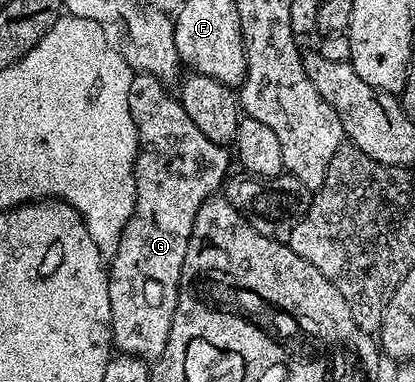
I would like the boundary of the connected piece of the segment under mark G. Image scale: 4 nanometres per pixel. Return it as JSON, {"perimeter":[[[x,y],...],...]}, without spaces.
{"perimeter":[[[136,73],[127,85],[129,116],[133,116],[139,137],[139,154],[135,157],[135,210],[121,232],[117,252],[110,255],[107,275],[114,349],[119,354],[129,354],[144,360],[157,359],[161,352],[165,352],[169,328],[173,324],[173,312],[177,308],[185,248],[193,232],[197,208],[201,208],[201,204],[205,204],[205,200],[218,191],[215,190],[218,186],[220,189],[224,185],[229,174],[227,165],[233,162],[228,147],[213,144],[209,136],[202,134],[201,128],[189,120],[189,112],[185,112],[178,97],[167,90],[170,89],[161,79],[141,73]]]}

